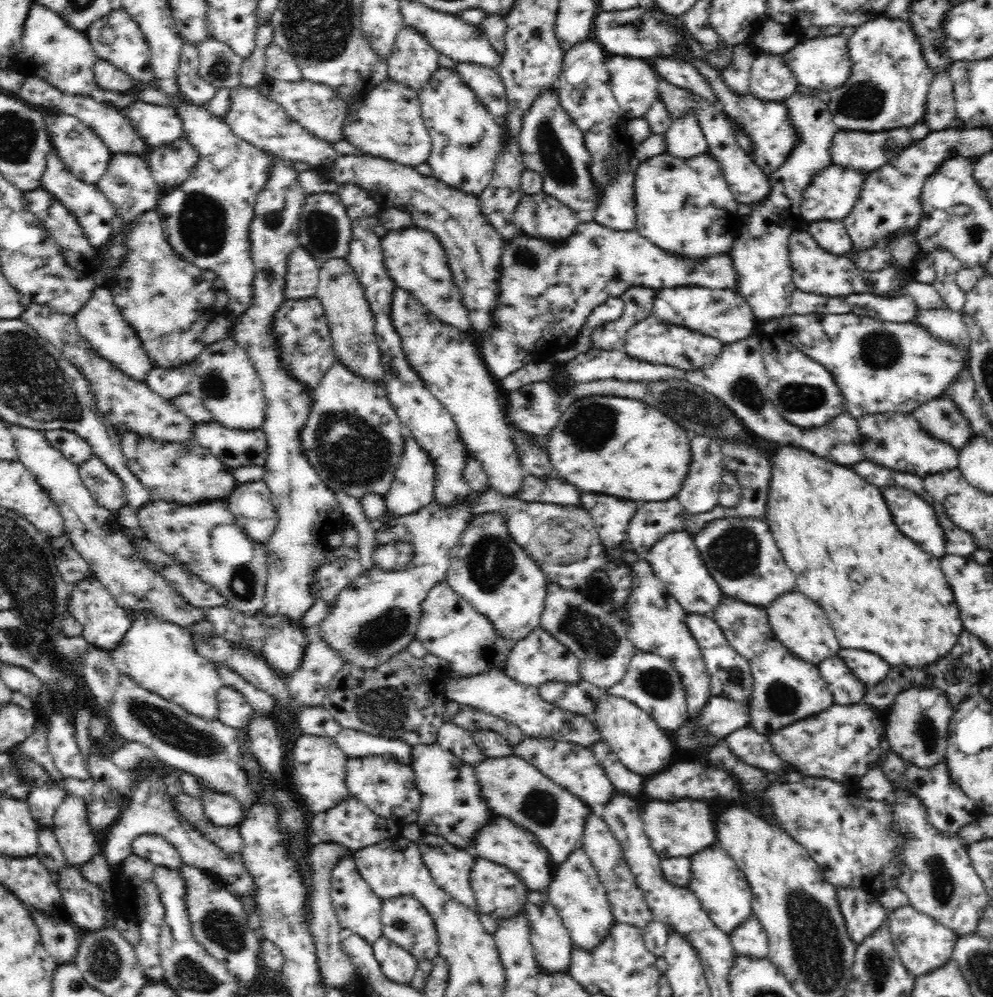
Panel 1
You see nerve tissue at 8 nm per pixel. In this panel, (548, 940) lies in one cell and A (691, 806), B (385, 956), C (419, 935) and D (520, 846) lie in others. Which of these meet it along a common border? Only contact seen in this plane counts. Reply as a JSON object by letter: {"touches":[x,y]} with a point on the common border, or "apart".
{"A":"apart","B":"apart","C":"apart","D":{"touches":[537,890]}}

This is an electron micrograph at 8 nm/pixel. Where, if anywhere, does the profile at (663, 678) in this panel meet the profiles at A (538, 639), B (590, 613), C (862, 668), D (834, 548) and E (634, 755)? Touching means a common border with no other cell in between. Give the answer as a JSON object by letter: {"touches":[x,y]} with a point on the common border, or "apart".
{"A":"apart","B":{"touches":[623,675]},"C":"apart","D":"apart","E":{"touches":[641,709]}}

